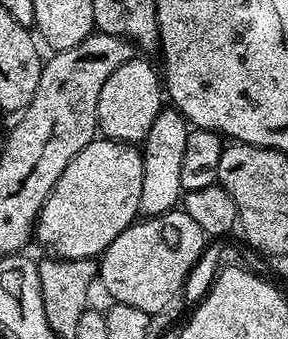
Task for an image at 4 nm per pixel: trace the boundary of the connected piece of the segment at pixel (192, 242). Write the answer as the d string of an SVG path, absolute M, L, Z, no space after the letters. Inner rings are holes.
M172 210L160 216L149 216L136 219L134 224L121 230L113 242L103 251L97 260L97 277L105 282L106 289L112 294L114 303L125 306L137 306L137 310L145 310L149 314L163 312L175 300L175 295L183 288L187 275L195 268L195 263L204 255L203 243L205 237L201 226L189 218L189 214L182 210Z

